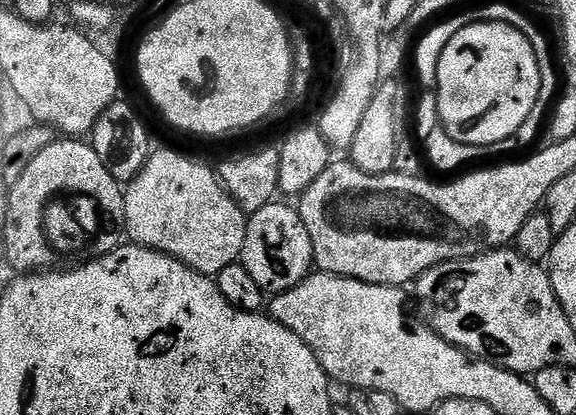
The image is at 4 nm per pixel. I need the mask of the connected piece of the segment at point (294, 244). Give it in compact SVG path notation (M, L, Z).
M273 202L247 217L248 229L242 263L250 270L254 282L266 294L285 292L302 282L313 271L310 234L302 222L299 211L288 204Z

